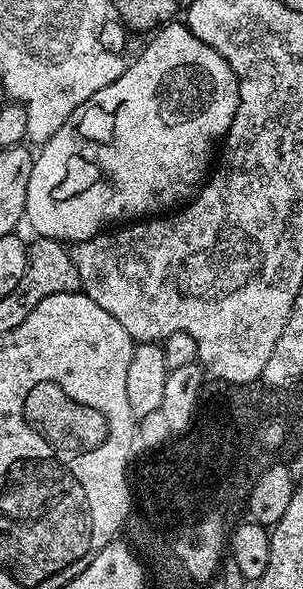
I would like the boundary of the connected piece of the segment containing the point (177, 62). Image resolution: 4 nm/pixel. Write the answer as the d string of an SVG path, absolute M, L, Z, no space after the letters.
M184 22L166 23L150 39L153 40L142 49L141 56L134 63L130 62L118 79L111 81L111 85L107 85L107 89L99 89L99 93L95 93L95 97L83 101L83 105L79 105L79 109L75 109L75 113L71 113L71 117L67 117L67 121L63 121L60 129L46 143L40 144L33 160L31 181L27 181L27 205L25 206L25 219L37 230L36 234L40 238L58 239L59 242L66 245L83 243L95 235L102 234L108 228L105 227L108 223L118 222L117 224L120 224L122 221L141 221L146 217L160 216L162 213L192 200L206 182L207 172L215 159L215 152L225 136L228 135L231 121L235 121L235 109L239 109L239 81L235 77L231 65L227 65L227 61L223 57L219 57L219 53L215 53L215 49L211 49L211 45L199 41L199 37L195 37L195 33L191 33Z

